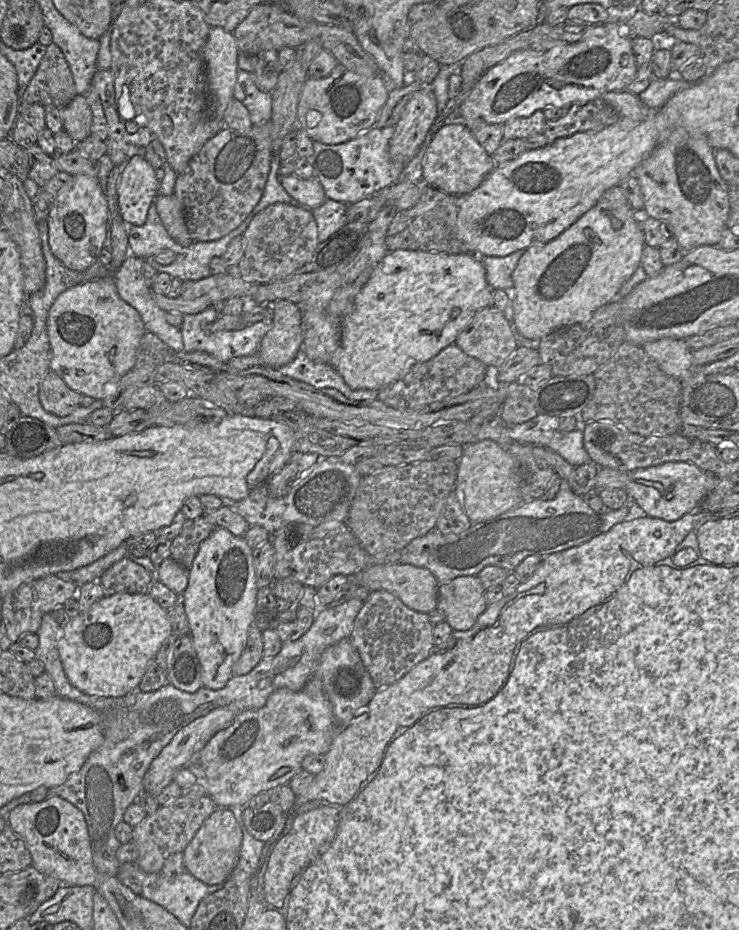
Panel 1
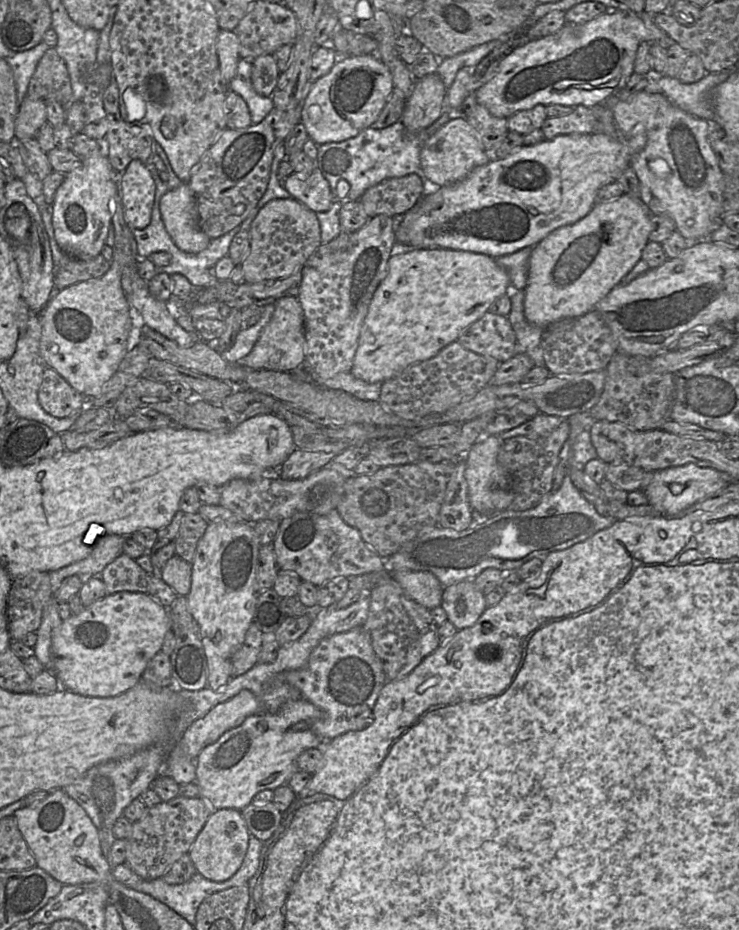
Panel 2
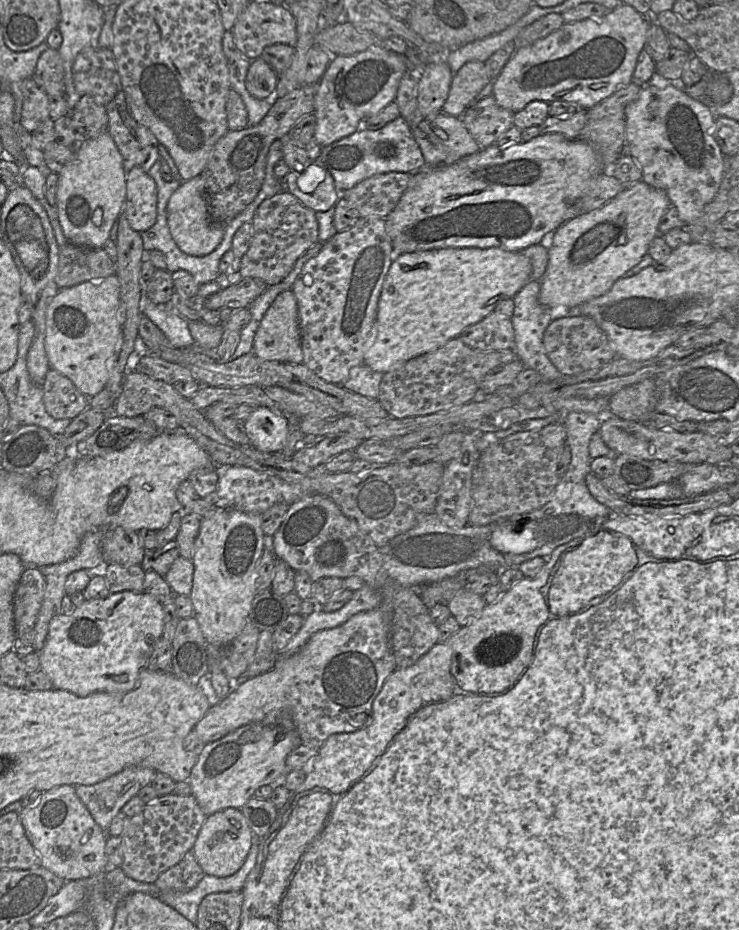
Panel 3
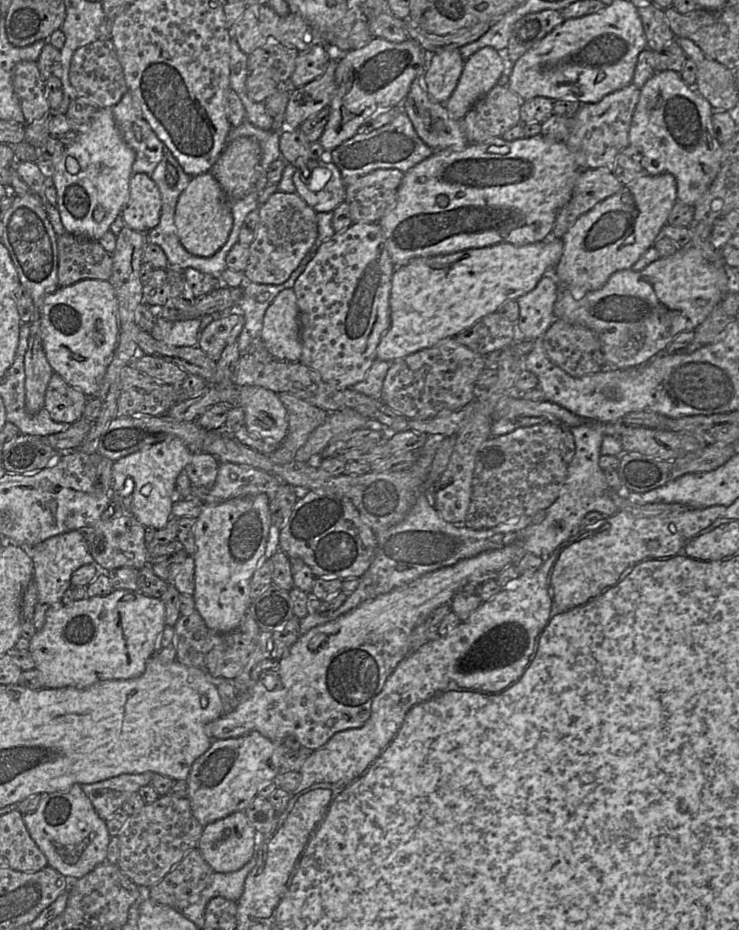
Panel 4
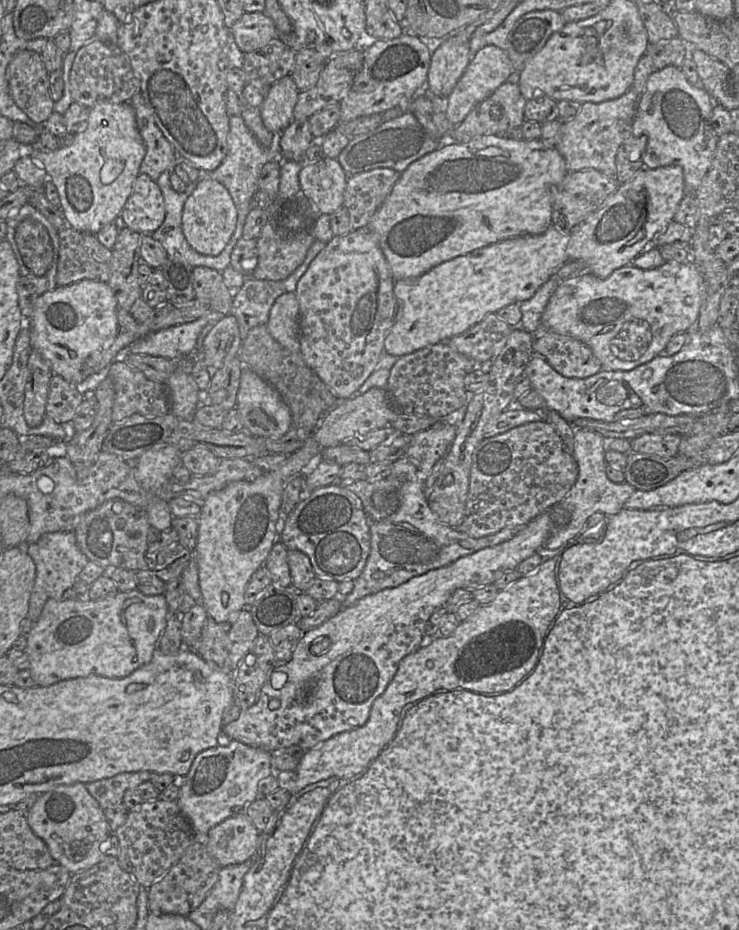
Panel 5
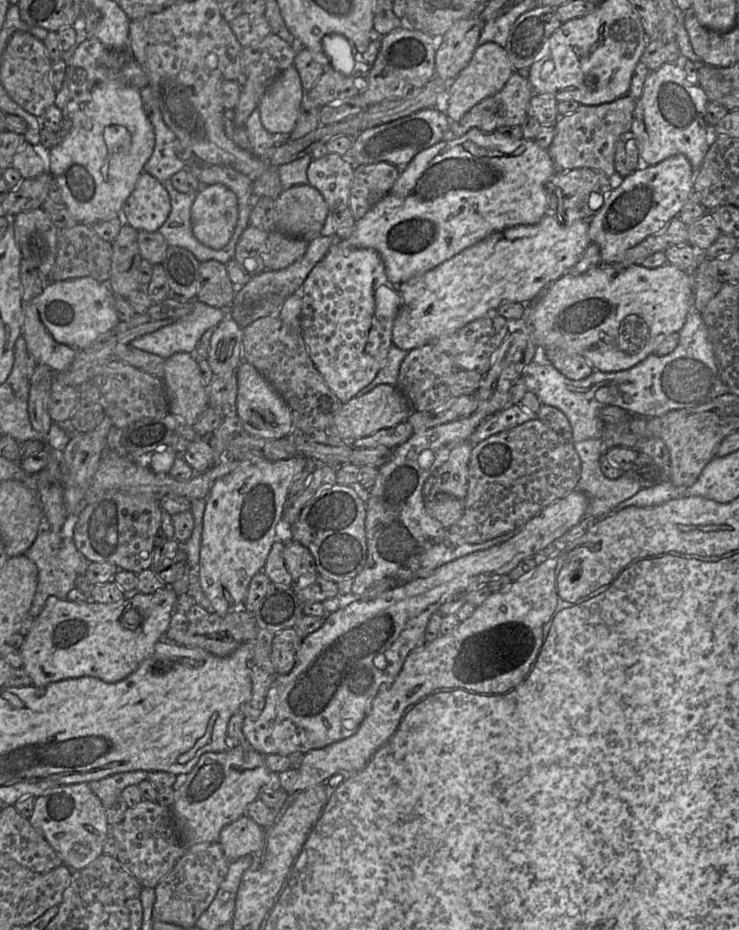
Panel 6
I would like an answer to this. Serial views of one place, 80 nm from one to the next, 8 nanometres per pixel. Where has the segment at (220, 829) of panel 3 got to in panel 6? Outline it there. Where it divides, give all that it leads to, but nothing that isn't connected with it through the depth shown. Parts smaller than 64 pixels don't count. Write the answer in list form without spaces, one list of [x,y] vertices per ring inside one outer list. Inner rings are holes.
[[[244,814],[223,827],[218,842],[229,861],[235,861],[258,851],[263,840],[263,828]]]

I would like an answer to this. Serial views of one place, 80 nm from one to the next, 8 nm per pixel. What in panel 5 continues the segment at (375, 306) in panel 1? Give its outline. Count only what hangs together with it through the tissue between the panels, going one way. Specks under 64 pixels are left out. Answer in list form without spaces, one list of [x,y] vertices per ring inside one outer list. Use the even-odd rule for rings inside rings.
[[[551,224],[540,235],[505,239],[442,262],[418,277],[395,281],[396,321],[385,337],[384,351],[401,357],[436,343],[447,342],[482,321],[488,314],[496,313],[511,303],[530,299],[541,285],[551,277],[556,277],[557,270],[567,262],[569,240],[569,233],[560,233]]]

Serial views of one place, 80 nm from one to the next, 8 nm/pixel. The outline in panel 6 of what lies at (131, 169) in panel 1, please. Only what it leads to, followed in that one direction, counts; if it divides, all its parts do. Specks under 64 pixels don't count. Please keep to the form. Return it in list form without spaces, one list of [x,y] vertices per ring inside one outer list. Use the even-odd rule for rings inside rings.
[[[142,172],[122,207],[127,223],[135,229],[158,231],[171,211],[171,200],[162,182]]]

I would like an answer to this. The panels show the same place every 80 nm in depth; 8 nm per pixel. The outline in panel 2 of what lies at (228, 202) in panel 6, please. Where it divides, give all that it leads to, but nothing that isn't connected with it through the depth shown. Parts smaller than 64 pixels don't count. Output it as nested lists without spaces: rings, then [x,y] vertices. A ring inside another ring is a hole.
[[[187,183],[163,195],[159,207],[166,231],[179,249],[198,253],[207,248],[211,239],[199,226],[196,198]]]

